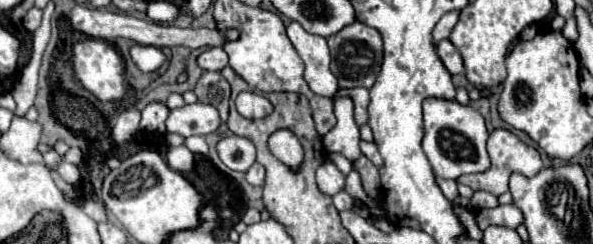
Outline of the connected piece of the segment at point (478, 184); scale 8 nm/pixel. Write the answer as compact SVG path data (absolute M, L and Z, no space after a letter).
M495 129L491 135L489 135L489 157L491 157L491 169L485 171L485 173L475 173L475 175L463 175L461 179L457 179L457 183L463 183L463 185L469 185L473 191L489 191L493 195L501 195L505 191L509 191L509 177L513 173L521 173L525 177L533 177L537 175L541 169L543 169L543 163L541 163L541 157L537 153L537 149L525 145L523 141L519 141L513 133L505 131L505 129Z

